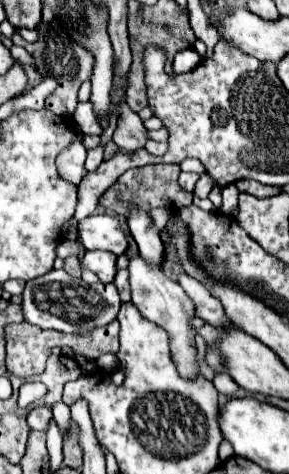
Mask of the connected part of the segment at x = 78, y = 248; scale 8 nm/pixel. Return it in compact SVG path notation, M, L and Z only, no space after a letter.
M63 241L57 249L59 249L59 257L63 257L63 259L69 257L69 255L77 255L77 259L81 261L81 257L85 253L85 249L79 241Z

